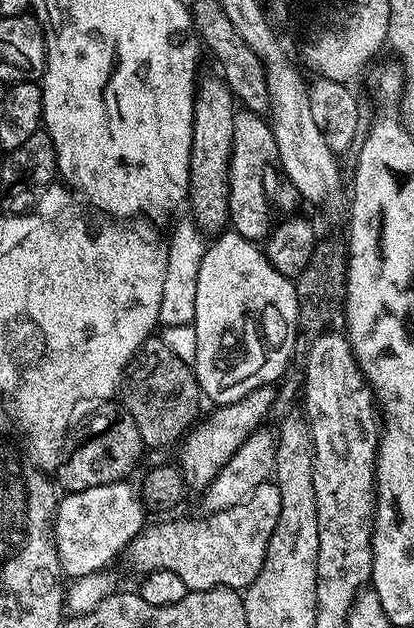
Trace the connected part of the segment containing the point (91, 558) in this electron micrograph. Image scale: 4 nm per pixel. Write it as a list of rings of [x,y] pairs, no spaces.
[[[123,481],[96,485],[92,489],[63,494],[59,498],[52,534],[58,550],[58,564],[67,576],[91,575],[94,571],[109,568],[109,563],[117,555],[119,558],[142,532],[148,511],[142,502],[139,488],[132,484]]]

